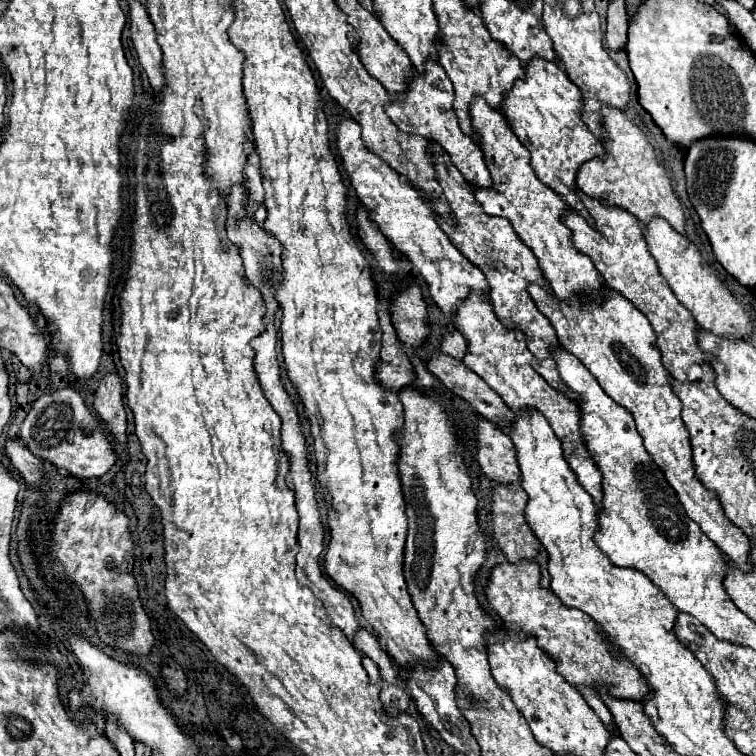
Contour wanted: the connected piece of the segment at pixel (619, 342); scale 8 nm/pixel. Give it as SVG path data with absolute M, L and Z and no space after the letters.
M529 284L527 290L535 306L555 328L561 346L577 360L581 360L581 364L597 378L607 396L611 396L617 404L621 404L633 414L645 450L649 450L655 464L665 472L665 478L669 486L675 490L687 516L699 524L699 528L725 552L729 560L733 560L735 566L743 568L743 572L753 570L749 558L751 554L749 538L735 524L727 520L721 502L717 500L717 494L705 490L701 480L697 480L695 476L689 430L681 420L681 400L671 390L671 374L661 362L657 336L649 320L631 302L627 302L611 288L605 292L603 304L593 304L593 302L567 304L561 302L555 294L549 294L535 284Z

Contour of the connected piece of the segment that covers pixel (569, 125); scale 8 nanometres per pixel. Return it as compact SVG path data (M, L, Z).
M533 58L525 66L525 78L517 80L515 86L505 94L503 114L507 116L519 142L531 152L531 166L537 178L563 198L575 192L579 166L593 158L605 158L607 154L605 146L581 120L579 88L557 64Z

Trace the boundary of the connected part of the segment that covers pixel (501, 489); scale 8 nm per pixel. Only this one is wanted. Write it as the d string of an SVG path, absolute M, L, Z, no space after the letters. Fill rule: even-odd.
M521 484L495 486L495 490L493 490L493 538L497 540L499 548L503 550L503 554L507 556L509 562L519 562L519 560L539 562L541 572L543 572L543 586L547 586L549 584L549 578L547 578L549 576L547 574L547 556L545 556L545 562L543 562L541 560L543 546L541 546L541 542L537 538L533 538L533 530L529 528L529 524L525 520L525 504L527 504L527 494L521 488Z

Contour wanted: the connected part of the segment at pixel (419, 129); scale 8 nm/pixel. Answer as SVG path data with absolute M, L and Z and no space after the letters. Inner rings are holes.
M435 60L427 62L425 76L419 76L417 72L413 72L409 88L403 94L399 94L399 98L391 98L391 106L387 110L393 122L397 124L397 128L401 128L401 132L419 134L439 144L449 154L451 162L461 170L461 174L471 186L489 188L489 184L493 184L493 180L489 180L489 170L485 168L481 148L459 128L457 114L453 112L453 84L447 78L441 64L437 64Z

